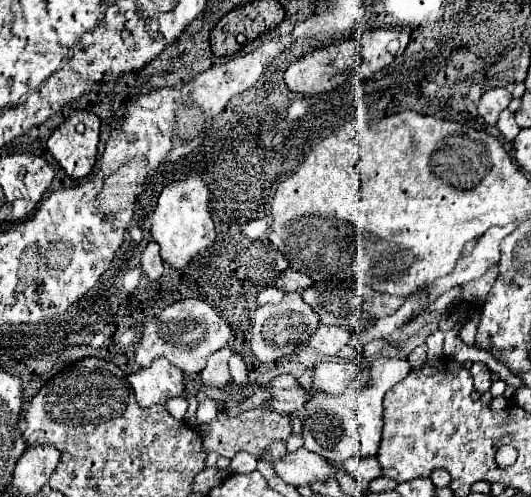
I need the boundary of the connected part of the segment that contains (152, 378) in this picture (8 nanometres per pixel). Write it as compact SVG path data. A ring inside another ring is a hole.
M159 357L153 361L151 367L139 369L137 373L127 377L137 403L141 407L151 407L151 405L165 405L169 399L181 397L185 391L183 383L183 373L175 369L165 357Z

